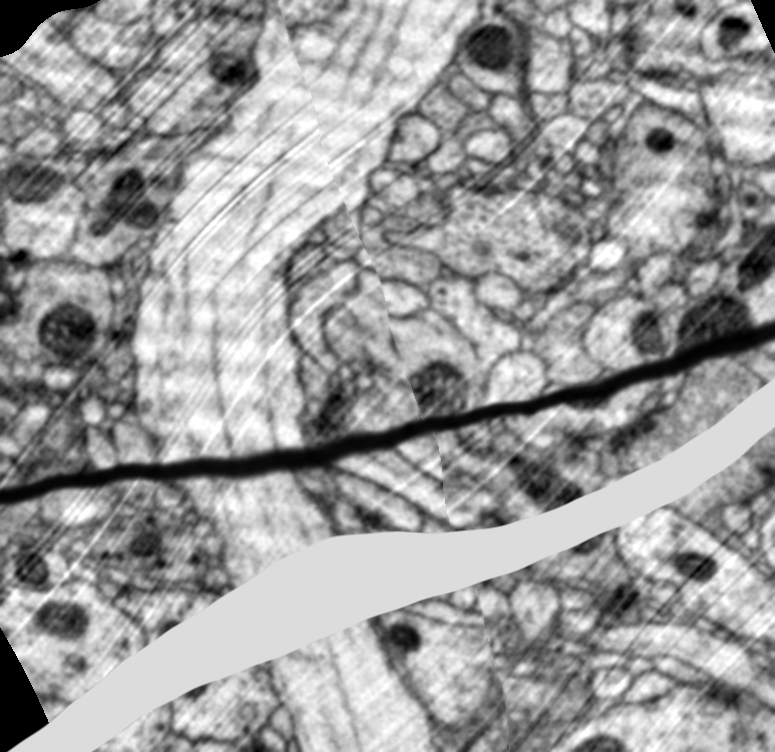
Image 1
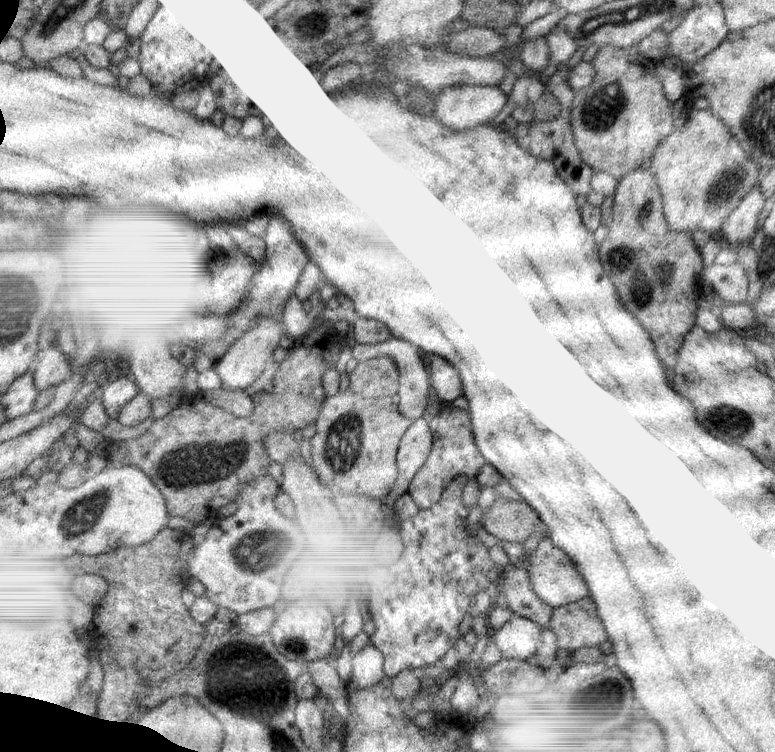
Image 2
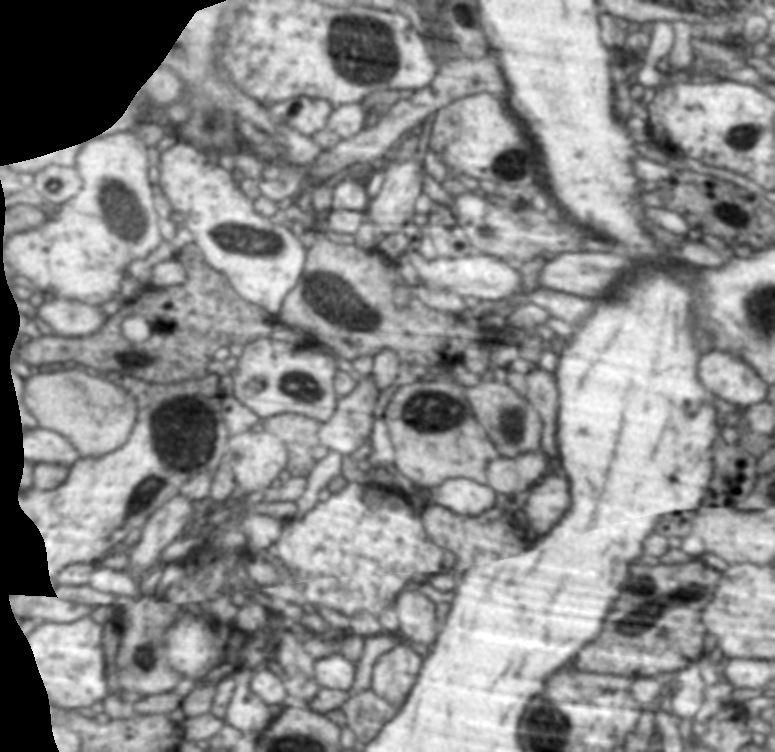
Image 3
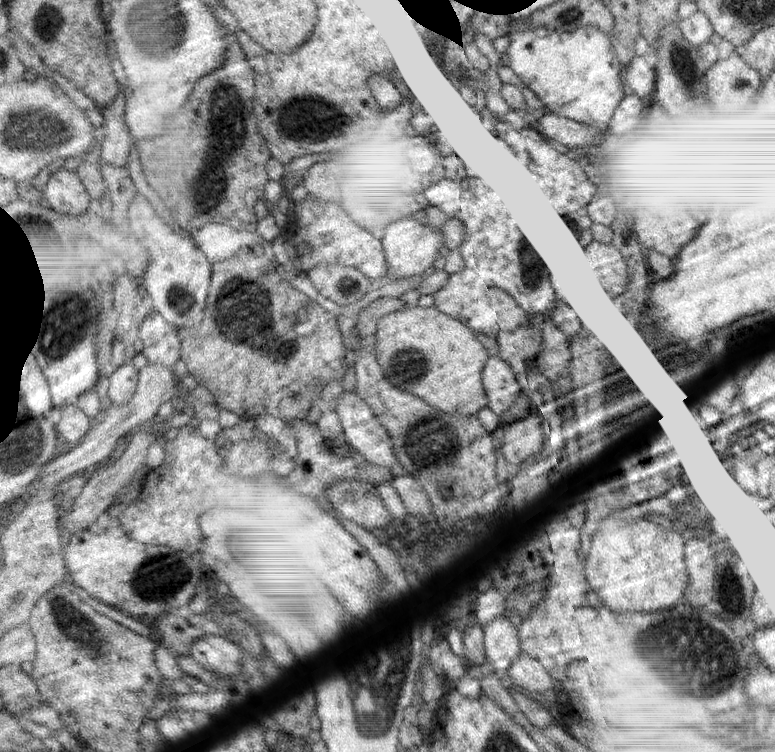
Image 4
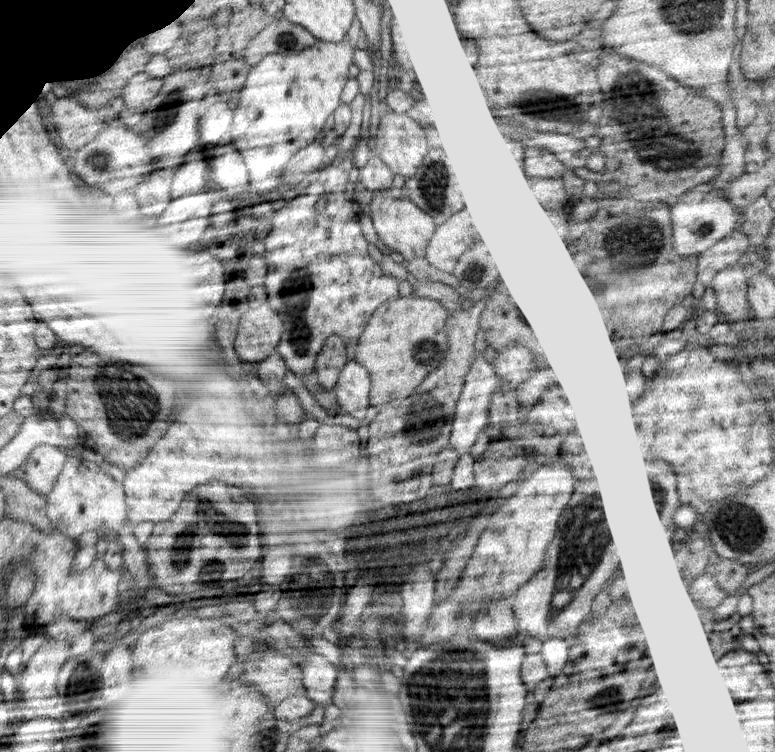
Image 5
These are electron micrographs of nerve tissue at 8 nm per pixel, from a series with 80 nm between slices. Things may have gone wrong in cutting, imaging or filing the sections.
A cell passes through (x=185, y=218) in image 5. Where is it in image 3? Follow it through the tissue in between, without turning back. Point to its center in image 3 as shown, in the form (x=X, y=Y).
(x=336, y=673)

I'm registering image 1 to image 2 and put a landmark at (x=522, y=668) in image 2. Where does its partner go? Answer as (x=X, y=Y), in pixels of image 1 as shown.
(x=509, y=125)

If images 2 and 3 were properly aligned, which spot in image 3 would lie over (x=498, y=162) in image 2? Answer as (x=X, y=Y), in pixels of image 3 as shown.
(x=695, y=431)

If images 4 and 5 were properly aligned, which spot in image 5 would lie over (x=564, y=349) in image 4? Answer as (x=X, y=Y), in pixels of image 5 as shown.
(x=278, y=403)

